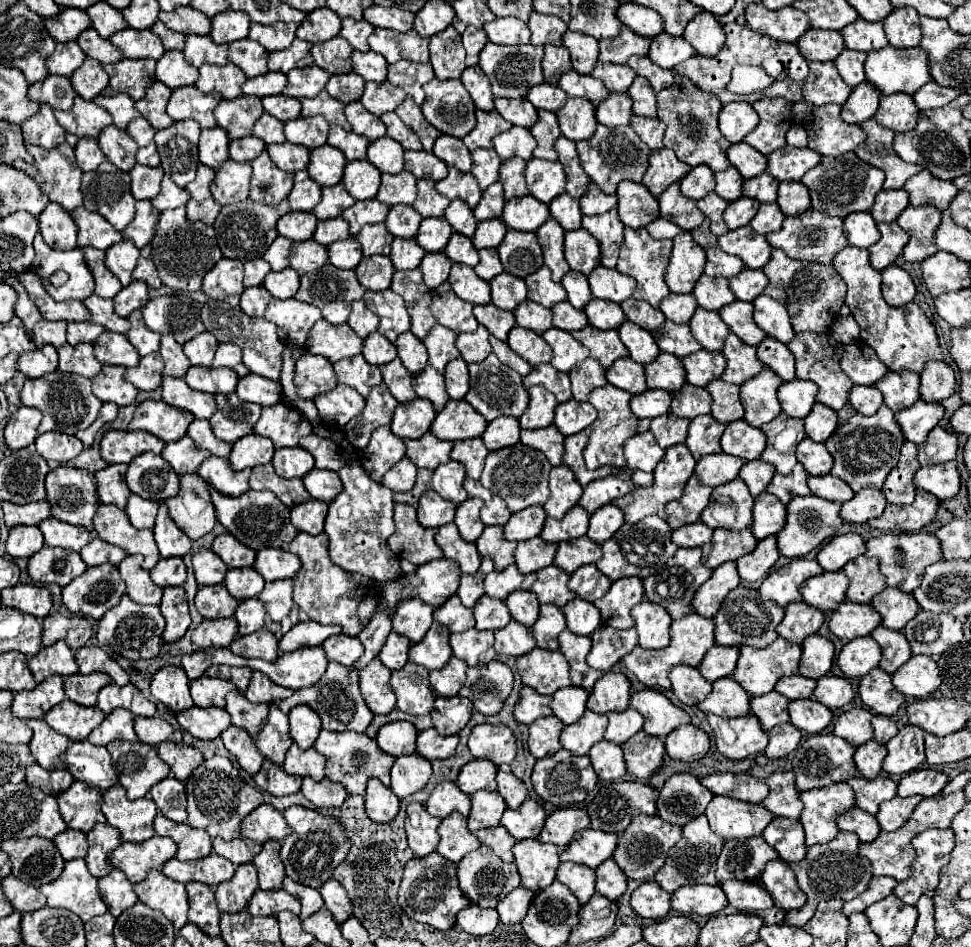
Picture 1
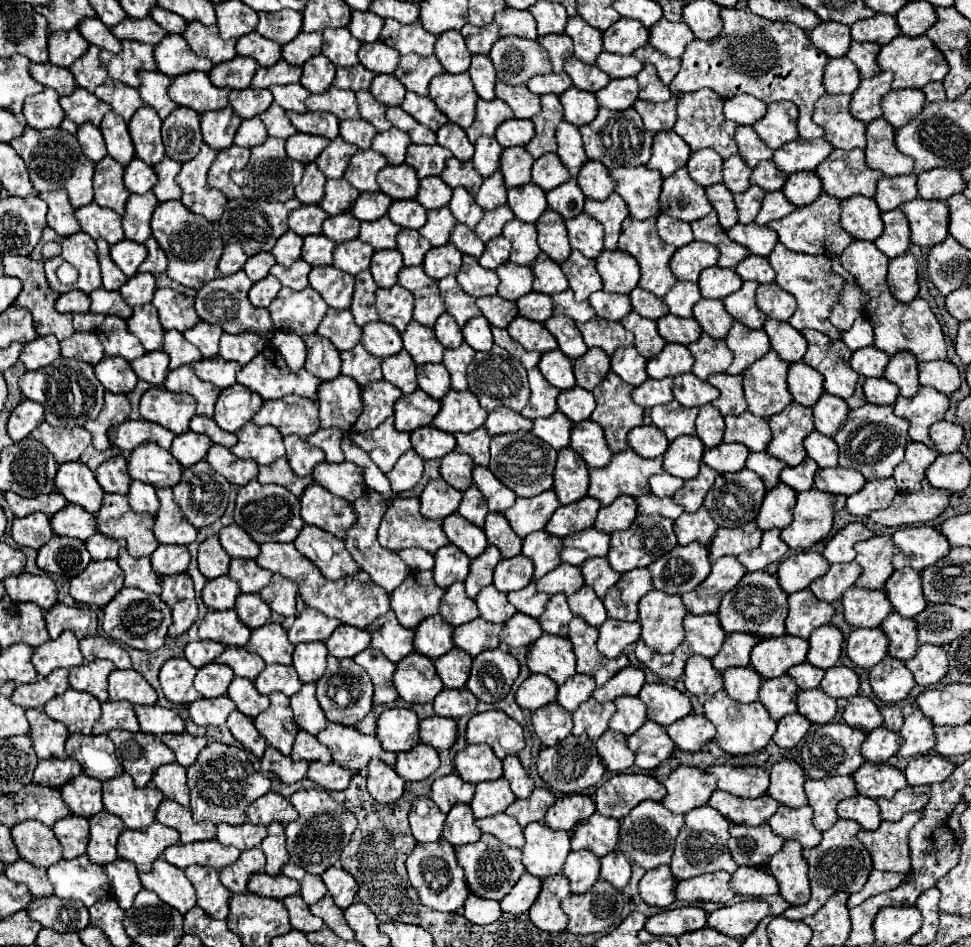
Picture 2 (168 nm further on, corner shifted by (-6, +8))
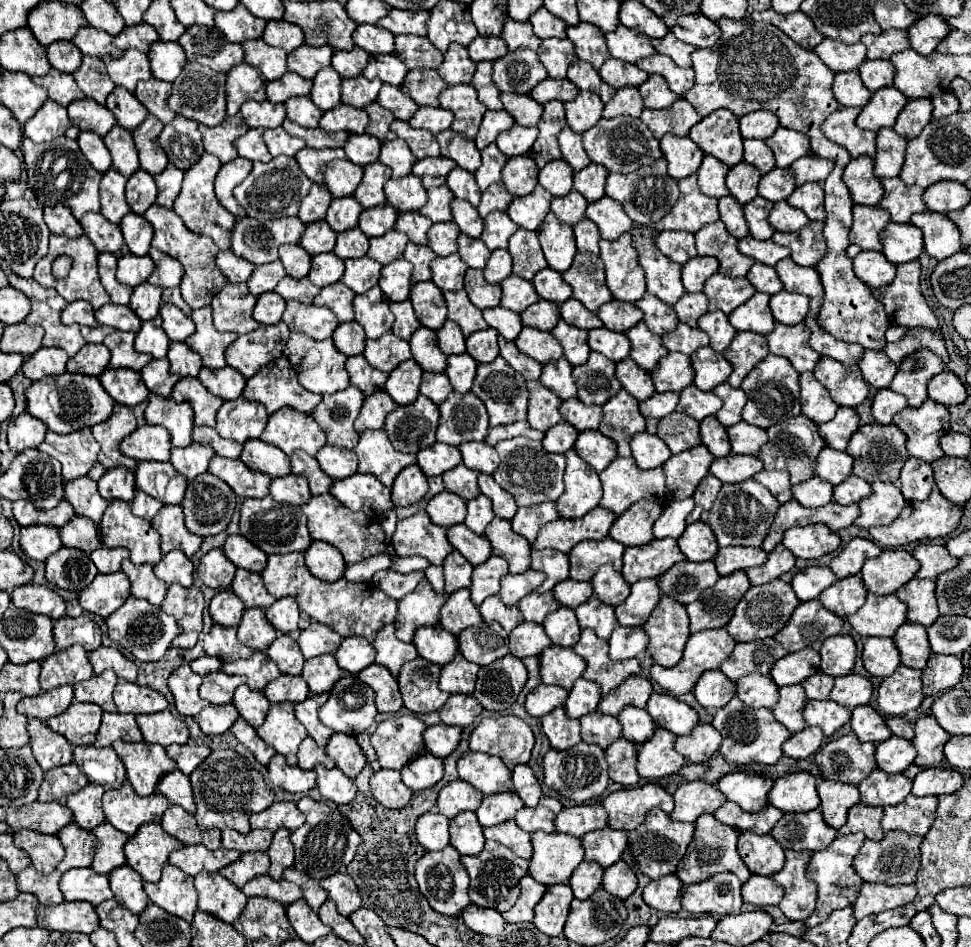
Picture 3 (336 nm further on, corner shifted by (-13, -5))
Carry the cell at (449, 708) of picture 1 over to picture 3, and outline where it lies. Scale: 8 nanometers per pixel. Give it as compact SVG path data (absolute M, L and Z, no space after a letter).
M451 694L439 710L443 724L449 726L469 726L481 712L483 706L471 694Z

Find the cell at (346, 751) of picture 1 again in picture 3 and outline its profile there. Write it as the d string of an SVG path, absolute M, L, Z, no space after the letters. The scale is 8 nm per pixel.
M333 734L325 750L327 750L327 756L337 762L337 768L349 778L355 778L367 764L363 750L359 748L357 740L349 734Z

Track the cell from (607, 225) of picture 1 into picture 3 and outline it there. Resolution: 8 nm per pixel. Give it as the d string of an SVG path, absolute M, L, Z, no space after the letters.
M603 196L597 202L591 202L587 206L585 216L597 224L597 228L601 232L601 238L607 238L607 240L615 240L623 232L633 228L633 222L623 212L623 206L609 196Z

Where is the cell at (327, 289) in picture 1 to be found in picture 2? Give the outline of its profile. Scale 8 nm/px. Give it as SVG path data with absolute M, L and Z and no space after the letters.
M334 265L312 267L308 275L310 287L318 291L332 309L350 309L354 279L356 279L354 275L340 271Z

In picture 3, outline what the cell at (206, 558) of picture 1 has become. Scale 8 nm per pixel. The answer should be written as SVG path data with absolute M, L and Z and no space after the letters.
M215 548L201 558L197 574L205 586L215 590L225 590L231 586L235 570L237 570L235 564L219 548Z

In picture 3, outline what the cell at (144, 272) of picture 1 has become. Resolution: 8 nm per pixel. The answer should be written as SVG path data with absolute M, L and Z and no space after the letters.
M151 248L149 250L149 256L155 262L155 270L147 278L147 282L149 284L155 284L155 286L161 286L161 288L179 286L179 282L183 278L183 266L175 258L159 252L157 248Z

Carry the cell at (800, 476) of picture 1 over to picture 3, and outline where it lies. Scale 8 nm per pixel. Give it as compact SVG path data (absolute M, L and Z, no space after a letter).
M813 476L811 480L807 480L799 486L793 486L791 490L793 490L793 498L801 506L807 506L807 508L819 508L823 504L829 504L829 500L833 496L833 486L819 476Z

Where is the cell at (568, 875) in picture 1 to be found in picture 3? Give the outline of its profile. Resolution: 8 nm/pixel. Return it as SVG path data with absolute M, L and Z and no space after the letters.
M583 860L571 880L569 880L569 886L573 888L573 894L577 900L583 900L583 898L589 898L599 886L601 886L601 878L603 878L603 868L595 862L587 862Z

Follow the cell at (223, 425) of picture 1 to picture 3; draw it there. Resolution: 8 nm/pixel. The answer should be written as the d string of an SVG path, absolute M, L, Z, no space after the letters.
M243 396L237 400L227 400L217 414L215 430L223 438L231 438L243 444L249 438L259 438L267 426L267 412L263 404L249 402Z

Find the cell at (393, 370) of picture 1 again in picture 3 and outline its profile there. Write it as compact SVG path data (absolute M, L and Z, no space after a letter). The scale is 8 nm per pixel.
M411 358L407 362L401 362L387 378L385 382L385 392L401 406L413 404L417 394L419 394L419 384L421 384L423 370L419 364Z

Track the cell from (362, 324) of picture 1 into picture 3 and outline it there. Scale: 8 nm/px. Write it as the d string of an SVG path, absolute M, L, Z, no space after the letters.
M375 286L365 294L357 294L353 300L355 320L365 328L367 338L379 338L391 330L393 316L387 296Z

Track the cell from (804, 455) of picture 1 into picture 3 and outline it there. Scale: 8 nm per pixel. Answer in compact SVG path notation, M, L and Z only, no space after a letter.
M825 446L817 458L817 476L825 478L827 482L831 482L833 486L837 486L839 482L843 482L853 468L853 458L847 452L839 452L839 450L831 450L829 446Z

